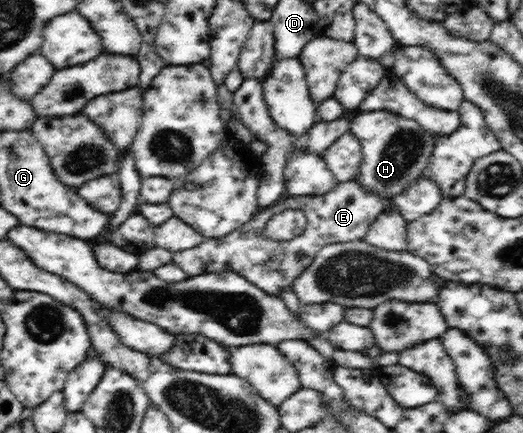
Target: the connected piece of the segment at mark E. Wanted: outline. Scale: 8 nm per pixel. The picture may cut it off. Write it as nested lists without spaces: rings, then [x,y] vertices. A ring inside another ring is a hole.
[[[354,181],[337,183],[335,188],[321,196],[285,196],[270,207],[261,208],[249,222],[241,224],[227,236],[209,238],[201,242],[197,248],[173,254],[172,262],[186,277],[199,276],[205,272],[221,272],[222,269],[233,270],[257,288],[279,295],[283,290],[291,290],[293,280],[301,276],[302,270],[313,262],[313,256],[325,244],[364,240],[369,226],[386,209],[387,202],[383,197],[365,190],[361,183]],[[289,209],[304,212],[305,230],[291,240],[275,240],[271,234],[264,232],[265,225],[275,215]]]

